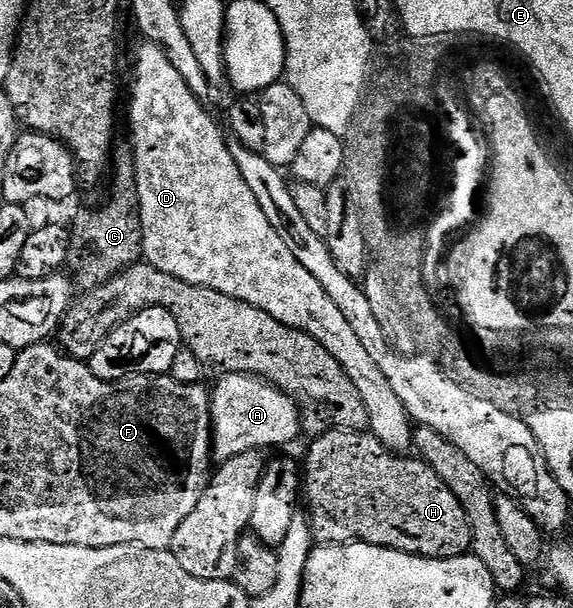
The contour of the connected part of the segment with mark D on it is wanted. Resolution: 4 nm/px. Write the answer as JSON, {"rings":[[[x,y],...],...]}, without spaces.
{"rings":[[[148,41],[142,45],[135,58],[130,141],[135,152],[146,265],[177,276],[177,280],[245,300],[269,312],[273,320],[316,338],[353,380],[363,401],[369,433],[395,454],[406,455],[415,441],[416,427],[405,404],[361,345],[341,308],[301,268],[297,256],[285,248],[277,228],[269,224],[269,216],[261,212],[257,196],[253,196],[227,147],[224,127],[215,123],[162,48]]]}

